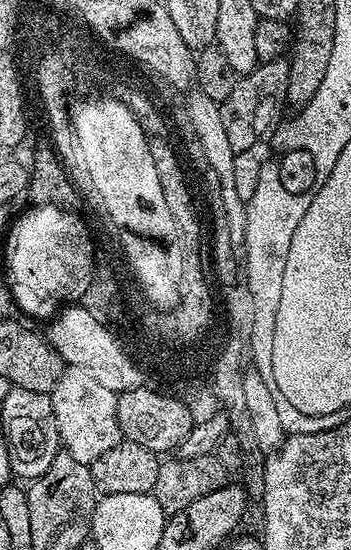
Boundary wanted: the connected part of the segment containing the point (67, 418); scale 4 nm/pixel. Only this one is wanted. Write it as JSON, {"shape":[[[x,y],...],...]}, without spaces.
{"shape":[[[73,367],[63,368],[56,387],[49,393],[52,411],[56,415],[58,440],[61,448],[72,459],[90,465],[104,451],[112,451],[118,442],[123,440],[120,423],[116,419],[116,403],[118,394],[113,393],[100,379],[88,375],[88,371]]]}

